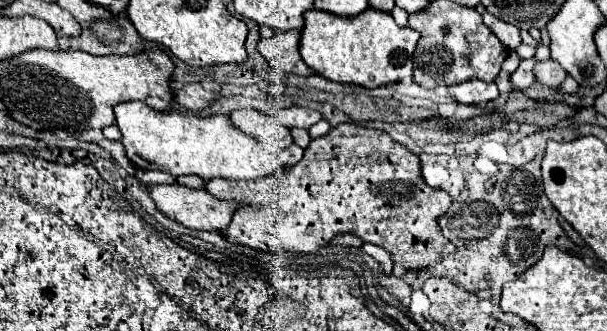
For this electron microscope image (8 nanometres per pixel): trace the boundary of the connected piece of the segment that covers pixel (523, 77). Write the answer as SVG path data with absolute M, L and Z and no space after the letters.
M534 58L522 60L520 66L518 66L518 70L510 74L510 82L512 82L514 92L524 92L524 90L528 90L532 86L532 82L534 82L534 74L532 74L534 64L536 64Z

